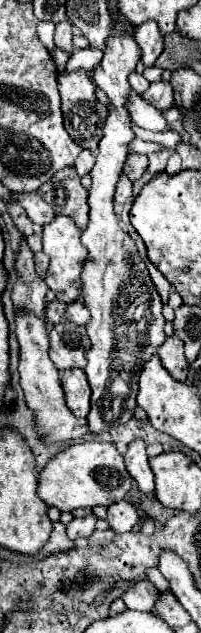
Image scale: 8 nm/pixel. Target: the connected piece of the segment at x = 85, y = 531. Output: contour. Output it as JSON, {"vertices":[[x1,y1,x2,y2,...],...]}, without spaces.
{"vertices":[[89,514,85,518,73,518,69,524,67,524,67,536,71,540,77,540,77,538,89,538,95,530,95,522,97,522,97,516]]}

